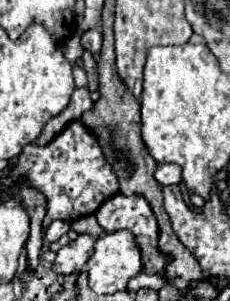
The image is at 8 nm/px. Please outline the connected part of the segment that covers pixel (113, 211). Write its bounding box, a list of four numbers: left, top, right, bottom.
[96,192,172,274]

